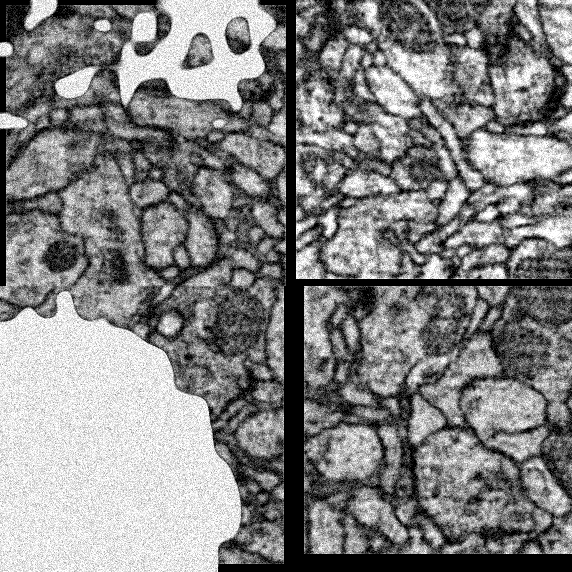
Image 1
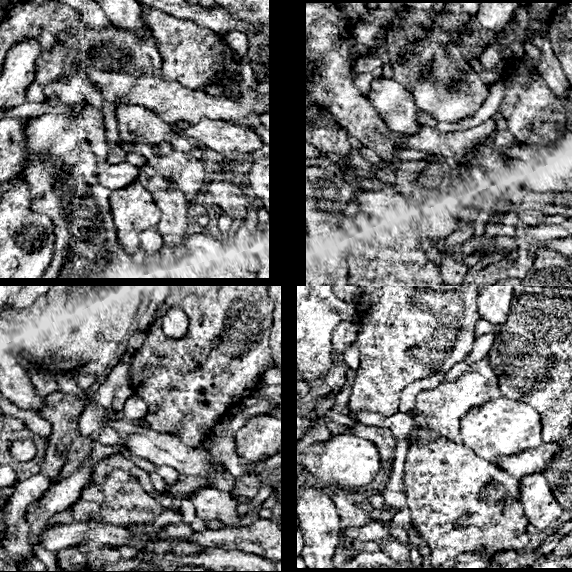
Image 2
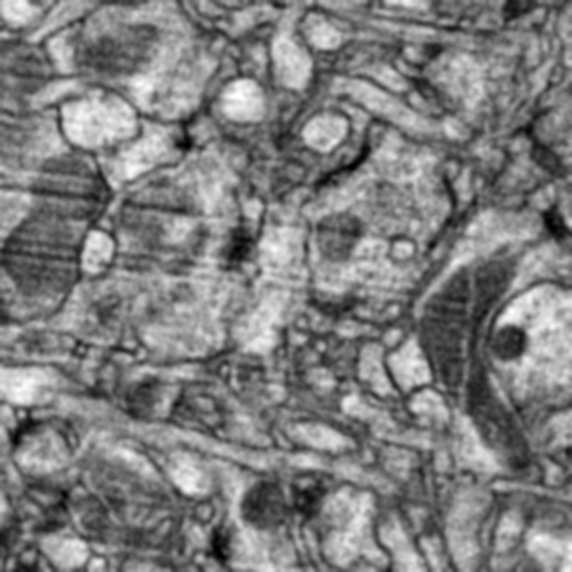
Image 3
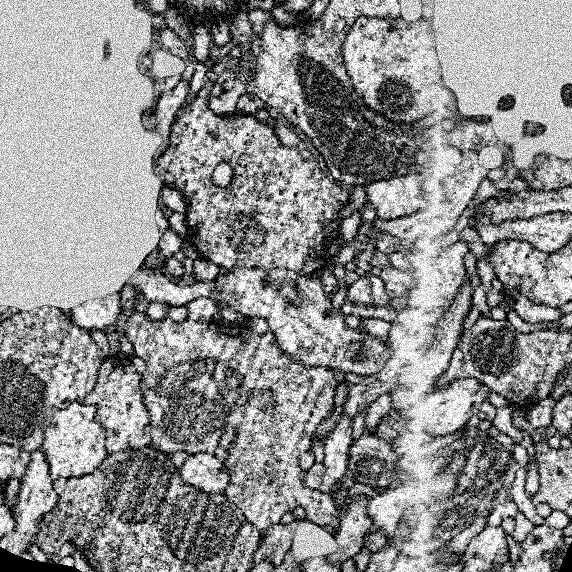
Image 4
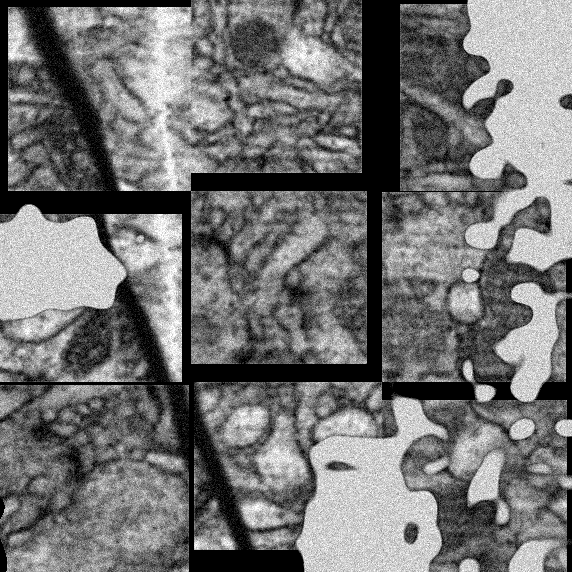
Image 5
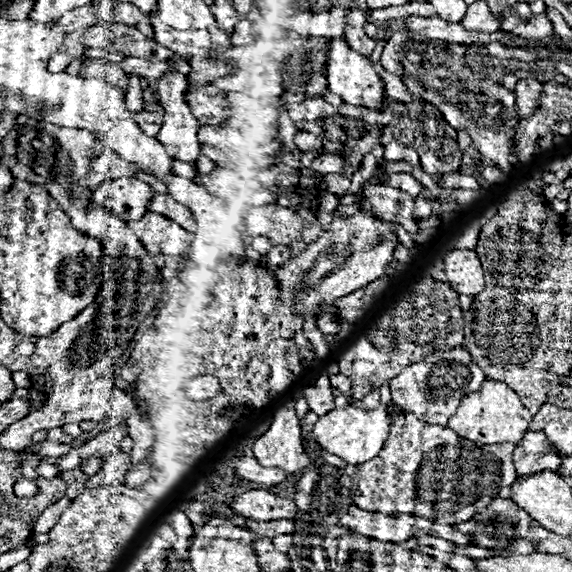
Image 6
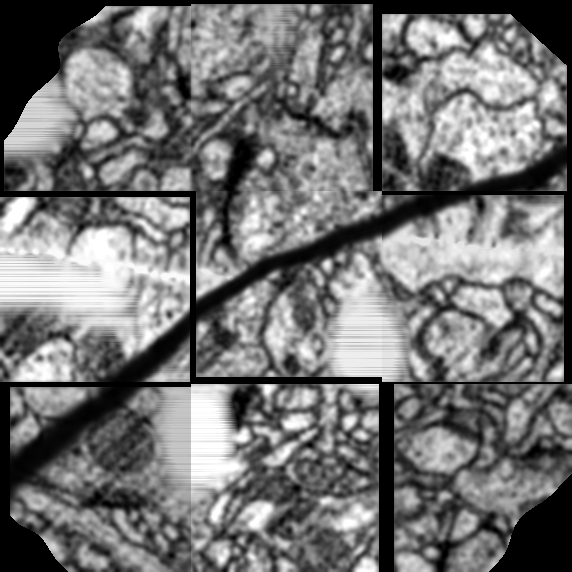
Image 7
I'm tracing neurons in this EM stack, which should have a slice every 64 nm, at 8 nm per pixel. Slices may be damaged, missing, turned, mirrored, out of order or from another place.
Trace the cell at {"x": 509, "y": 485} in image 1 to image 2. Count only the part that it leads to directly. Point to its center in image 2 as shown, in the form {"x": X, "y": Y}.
{"x": 459, "y": 504}

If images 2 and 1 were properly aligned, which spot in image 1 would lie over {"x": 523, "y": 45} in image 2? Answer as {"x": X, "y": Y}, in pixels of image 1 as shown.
{"x": 513, "y": 23}

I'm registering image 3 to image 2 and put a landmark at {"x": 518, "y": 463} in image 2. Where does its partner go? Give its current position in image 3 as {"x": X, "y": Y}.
{"x": 84, "y": 88}

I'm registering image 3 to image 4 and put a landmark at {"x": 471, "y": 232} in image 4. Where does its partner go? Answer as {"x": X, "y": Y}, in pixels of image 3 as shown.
{"x": 373, "y": 456}

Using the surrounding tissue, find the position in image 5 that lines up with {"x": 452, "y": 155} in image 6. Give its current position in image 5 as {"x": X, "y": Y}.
{"x": 439, "y": 143}

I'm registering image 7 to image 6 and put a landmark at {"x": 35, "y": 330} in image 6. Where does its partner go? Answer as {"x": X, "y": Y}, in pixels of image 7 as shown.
{"x": 435, "y": 107}

